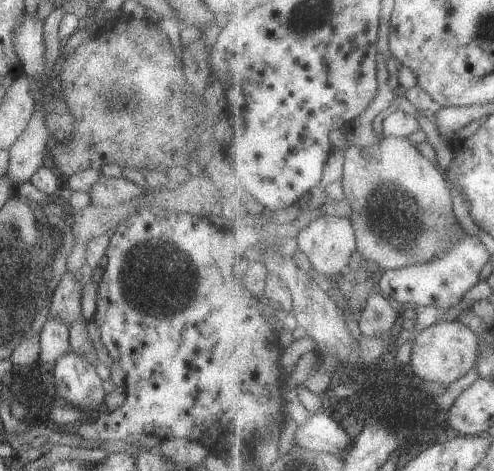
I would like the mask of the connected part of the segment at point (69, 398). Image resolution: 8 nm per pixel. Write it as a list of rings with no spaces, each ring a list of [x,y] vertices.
[[[70,348],[54,365],[56,396],[86,412],[104,409],[103,380],[85,355]]]

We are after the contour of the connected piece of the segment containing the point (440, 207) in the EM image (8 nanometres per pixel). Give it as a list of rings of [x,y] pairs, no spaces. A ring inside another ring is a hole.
[[[388,135],[379,139],[373,149],[364,148],[358,142],[353,143],[345,154],[342,183],[347,191],[347,201],[354,211],[350,219],[357,231],[359,252],[364,259],[379,263],[384,270],[431,262],[438,255],[449,251],[464,234],[454,214],[454,184],[437,161],[428,160],[410,138]]]

